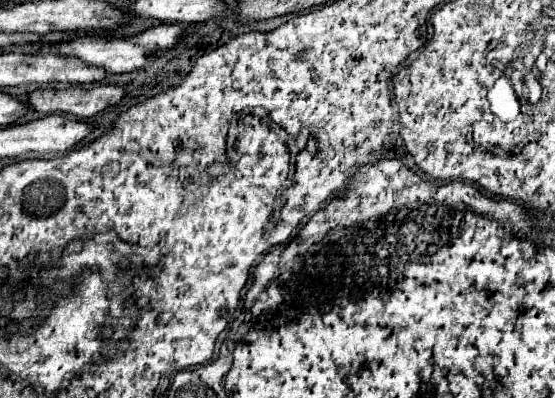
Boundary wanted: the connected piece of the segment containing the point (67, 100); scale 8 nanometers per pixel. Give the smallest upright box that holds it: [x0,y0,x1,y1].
[28,86,124,118]

